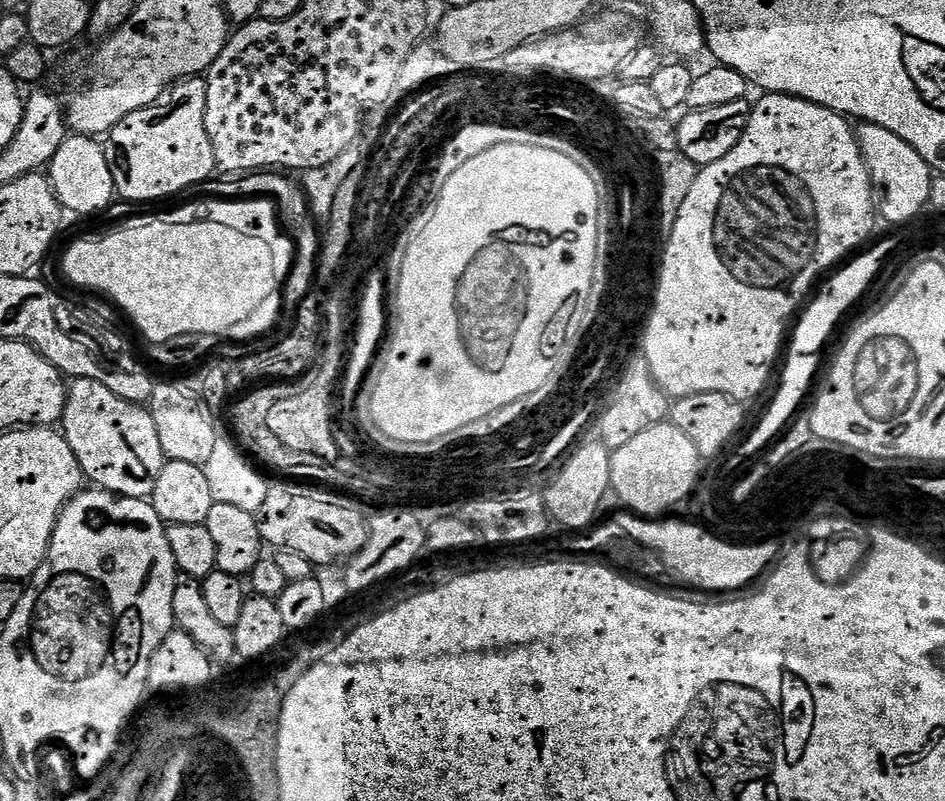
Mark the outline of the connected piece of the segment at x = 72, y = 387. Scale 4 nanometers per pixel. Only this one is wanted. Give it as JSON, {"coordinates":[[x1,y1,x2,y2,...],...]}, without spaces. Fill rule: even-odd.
{"coordinates":[[72,380,68,384,62,435,70,450,74,450,74,458,78,458,85,477,95,487,135,500,151,497,166,457,147,407,118,398,118,394,106,390,102,382]]}

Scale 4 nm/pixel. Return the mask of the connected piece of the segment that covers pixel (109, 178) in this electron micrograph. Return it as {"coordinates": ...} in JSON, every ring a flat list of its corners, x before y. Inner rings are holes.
{"coordinates":[[70,134,58,146,58,154,48,163,46,175,52,181,52,189,65,213,77,212,80,216,92,216,95,212,107,213,117,199,114,174,110,174,110,162,106,162,106,150,99,139]]}

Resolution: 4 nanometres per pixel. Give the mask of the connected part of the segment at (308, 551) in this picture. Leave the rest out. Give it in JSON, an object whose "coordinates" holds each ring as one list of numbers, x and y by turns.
{"coordinates":[[275,483,269,487,266,502,262,502,258,513,261,541,272,550,296,552,314,566,336,564,358,555,368,541,368,520,360,513,361,505,336,490,304,487,308,488]]}

